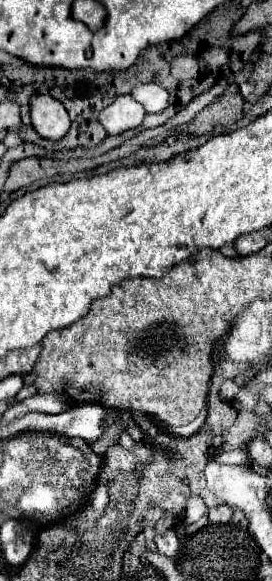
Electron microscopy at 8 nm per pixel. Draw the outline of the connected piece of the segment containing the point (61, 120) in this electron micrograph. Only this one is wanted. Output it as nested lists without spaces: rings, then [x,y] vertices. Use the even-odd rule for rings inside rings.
[[[33,95],[31,99],[31,125],[45,139],[61,139],[69,131],[69,115],[61,101],[51,95]]]

